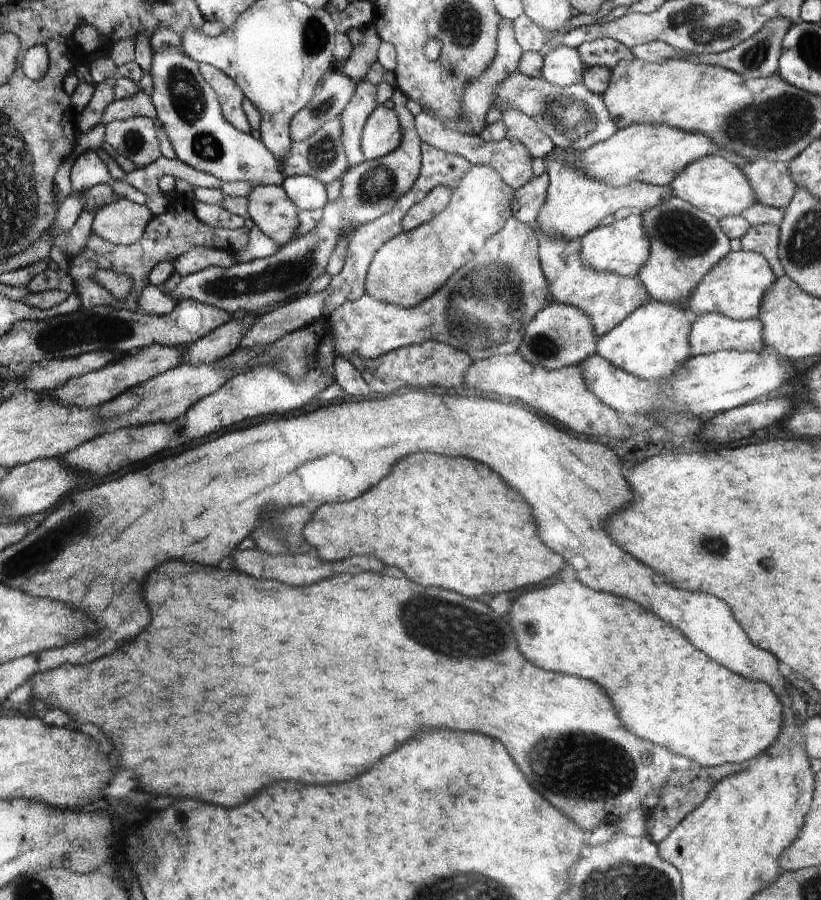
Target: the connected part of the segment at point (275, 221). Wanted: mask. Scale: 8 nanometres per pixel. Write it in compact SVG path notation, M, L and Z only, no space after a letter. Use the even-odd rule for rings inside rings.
M256 185L246 197L249 200L248 214L254 224L269 237L272 237L280 246L288 244L298 234L299 218L296 218L296 205L282 186Z

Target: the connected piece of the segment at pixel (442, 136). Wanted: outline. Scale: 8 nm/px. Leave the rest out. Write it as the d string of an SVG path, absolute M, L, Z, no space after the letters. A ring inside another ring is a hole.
M426 111L412 118L412 123L423 143L428 143L445 153L463 155L471 165L476 163L494 165L495 169L502 175L504 182L508 183L508 186L511 186L514 190L524 186L534 177L531 167L534 152L527 149L519 138L506 136L499 141L483 142L481 135L461 135L445 129L438 119L430 116Z

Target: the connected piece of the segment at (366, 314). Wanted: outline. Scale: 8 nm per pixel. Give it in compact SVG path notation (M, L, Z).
M512 217L508 226L503 226L500 234L483 246L480 254L472 262L460 268L460 274L440 290L440 294L432 294L431 298L410 309L393 306L390 303L376 301L369 295L357 300L344 302L325 322L326 333L334 336L337 364L348 362L355 357L376 360L384 354L411 345L420 345L425 341L447 343L459 350L466 351L475 361L497 355L514 355L519 351L527 327L535 319L535 315L551 305L550 284L543 273L542 260L538 260L538 240L533 226L521 223Z

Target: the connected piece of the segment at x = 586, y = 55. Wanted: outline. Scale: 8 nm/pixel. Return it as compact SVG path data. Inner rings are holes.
M606 37L584 43L576 50L586 68L600 65L612 70L620 61L631 61L635 58L631 48L624 46L624 43L616 39Z

